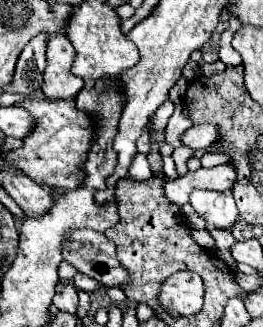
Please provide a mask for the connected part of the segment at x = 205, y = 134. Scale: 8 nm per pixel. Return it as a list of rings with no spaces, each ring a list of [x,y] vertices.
[[[193,125],[181,135],[181,143],[193,151],[207,149],[219,135],[219,127],[215,125]]]

